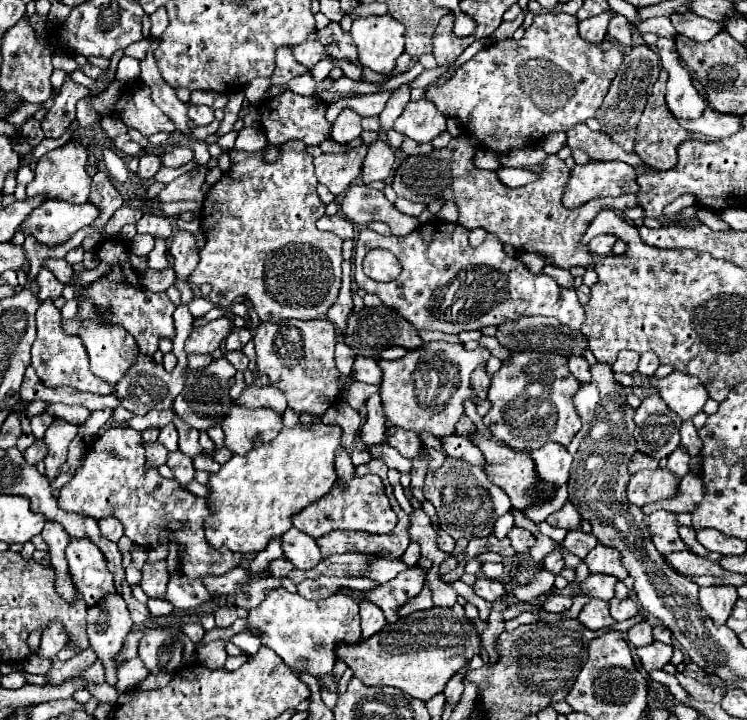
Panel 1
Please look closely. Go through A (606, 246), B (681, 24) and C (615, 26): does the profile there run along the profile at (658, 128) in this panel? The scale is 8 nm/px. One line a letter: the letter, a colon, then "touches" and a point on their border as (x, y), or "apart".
A: apart
B: apart
C: apart

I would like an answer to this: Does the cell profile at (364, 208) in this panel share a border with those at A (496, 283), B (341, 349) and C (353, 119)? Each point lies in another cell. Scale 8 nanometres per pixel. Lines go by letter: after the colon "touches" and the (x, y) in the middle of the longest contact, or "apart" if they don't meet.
A: touches (407, 233)
B: apart
C: apart

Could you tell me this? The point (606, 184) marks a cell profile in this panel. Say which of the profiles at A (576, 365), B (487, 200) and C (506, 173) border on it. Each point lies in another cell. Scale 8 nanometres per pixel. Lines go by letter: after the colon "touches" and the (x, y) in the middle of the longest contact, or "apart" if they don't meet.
A: apart
B: touches (588, 200)
C: apart

